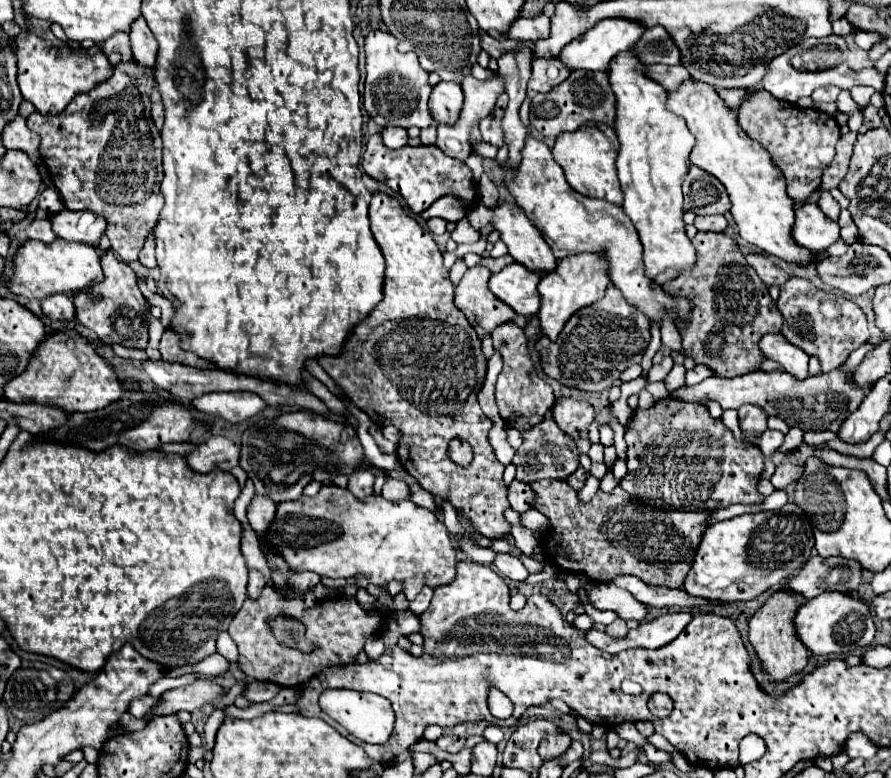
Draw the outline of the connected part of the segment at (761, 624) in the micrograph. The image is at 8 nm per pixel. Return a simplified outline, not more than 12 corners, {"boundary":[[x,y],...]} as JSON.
{"boundary":[[778,589],[750,617],[770,681],[806,667],[796,637],[804,597]]}

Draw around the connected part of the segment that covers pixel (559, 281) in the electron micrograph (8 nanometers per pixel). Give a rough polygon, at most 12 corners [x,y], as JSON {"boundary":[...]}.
{"boundary":[[604,253],[560,259],[538,285],[542,333],[568,317],[610,285]]}

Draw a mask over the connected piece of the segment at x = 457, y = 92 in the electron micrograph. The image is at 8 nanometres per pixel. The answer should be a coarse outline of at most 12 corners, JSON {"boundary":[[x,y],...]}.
{"boundary":[[440,81],[430,95],[436,123],[452,125],[464,95],[458,83]]}

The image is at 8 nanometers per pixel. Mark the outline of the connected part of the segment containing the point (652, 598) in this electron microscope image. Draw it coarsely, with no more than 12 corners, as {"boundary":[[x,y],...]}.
{"boundary":[[620,575],[614,585],[628,589],[650,607],[692,607],[712,603],[682,589],[644,585]]}

